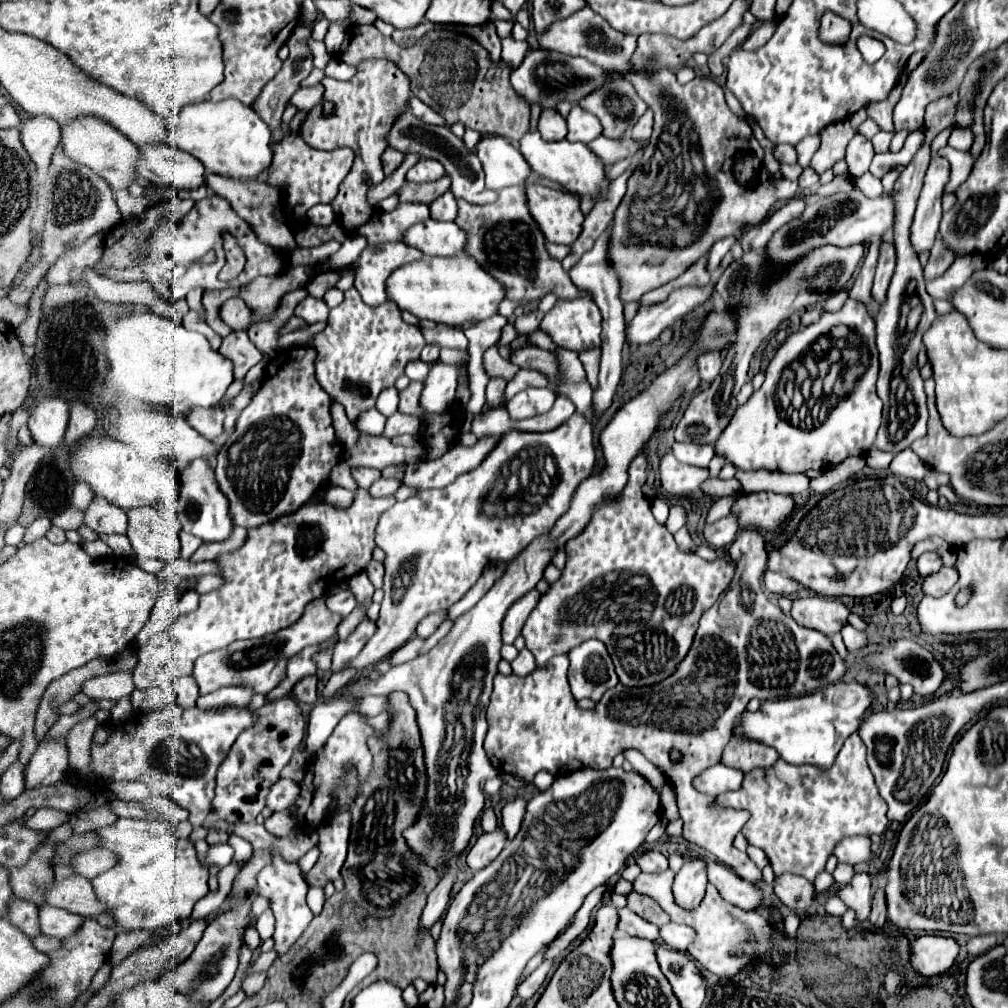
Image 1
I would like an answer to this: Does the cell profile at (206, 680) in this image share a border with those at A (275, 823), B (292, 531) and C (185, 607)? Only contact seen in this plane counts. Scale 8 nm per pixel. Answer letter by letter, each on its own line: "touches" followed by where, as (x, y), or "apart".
A: apart
B: touches (256, 637)
C: apart

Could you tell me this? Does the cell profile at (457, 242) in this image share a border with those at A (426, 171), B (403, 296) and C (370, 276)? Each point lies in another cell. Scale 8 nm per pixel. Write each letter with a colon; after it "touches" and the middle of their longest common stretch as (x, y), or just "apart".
A: apart
B: touches (445, 256)
C: touches (414, 247)

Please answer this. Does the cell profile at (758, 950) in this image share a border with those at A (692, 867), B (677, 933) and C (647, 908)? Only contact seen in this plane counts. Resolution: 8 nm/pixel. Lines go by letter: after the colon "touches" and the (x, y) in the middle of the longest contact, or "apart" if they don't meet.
A: touches (678, 904)
B: touches (691, 927)
C: touches (655, 901)

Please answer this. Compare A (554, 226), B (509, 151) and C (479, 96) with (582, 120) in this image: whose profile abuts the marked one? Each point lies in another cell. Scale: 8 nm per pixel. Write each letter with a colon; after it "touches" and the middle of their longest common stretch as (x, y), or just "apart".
A: apart
B: apart
C: apart

